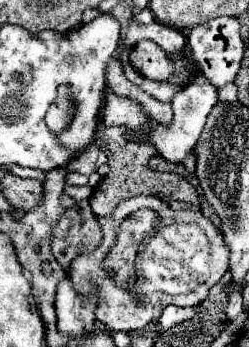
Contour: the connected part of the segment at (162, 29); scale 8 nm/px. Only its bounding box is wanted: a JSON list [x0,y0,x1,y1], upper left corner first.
[121,18,185,54]

